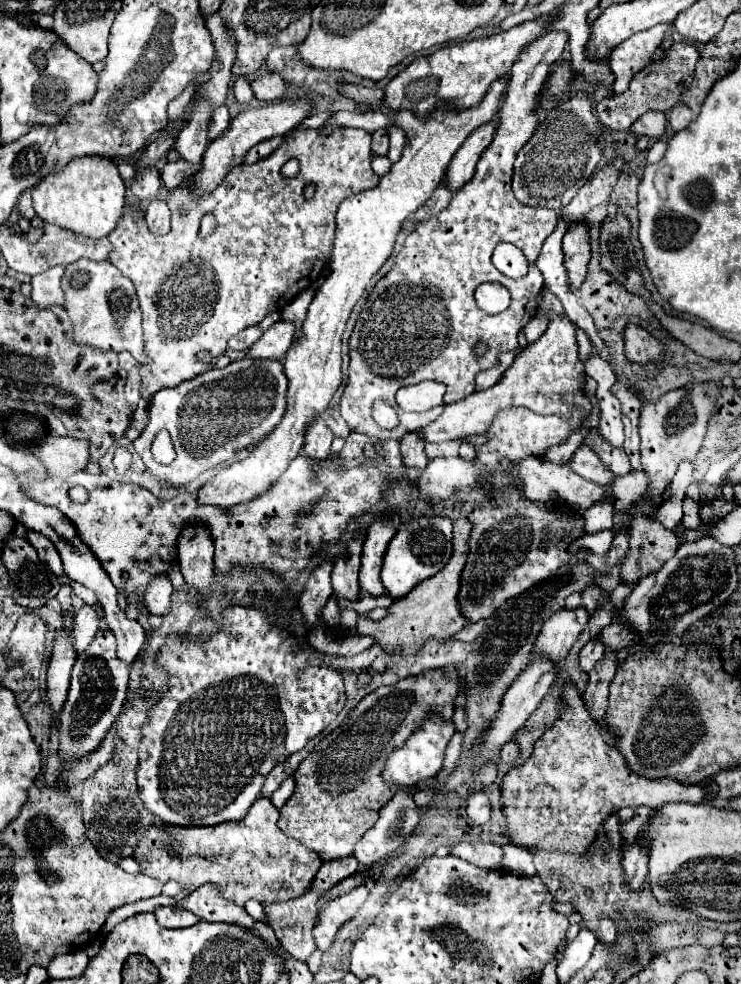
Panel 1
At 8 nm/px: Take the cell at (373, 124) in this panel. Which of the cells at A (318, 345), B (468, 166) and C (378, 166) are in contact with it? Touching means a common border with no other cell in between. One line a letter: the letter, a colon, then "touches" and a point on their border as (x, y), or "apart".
A: touches (382, 113)
B: apart
C: apart

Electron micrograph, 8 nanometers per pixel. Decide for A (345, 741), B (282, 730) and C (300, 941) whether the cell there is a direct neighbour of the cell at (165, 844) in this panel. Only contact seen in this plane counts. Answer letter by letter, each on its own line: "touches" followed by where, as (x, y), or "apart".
A: touches (296, 840)
B: touches (212, 824)
C: touches (287, 900)

